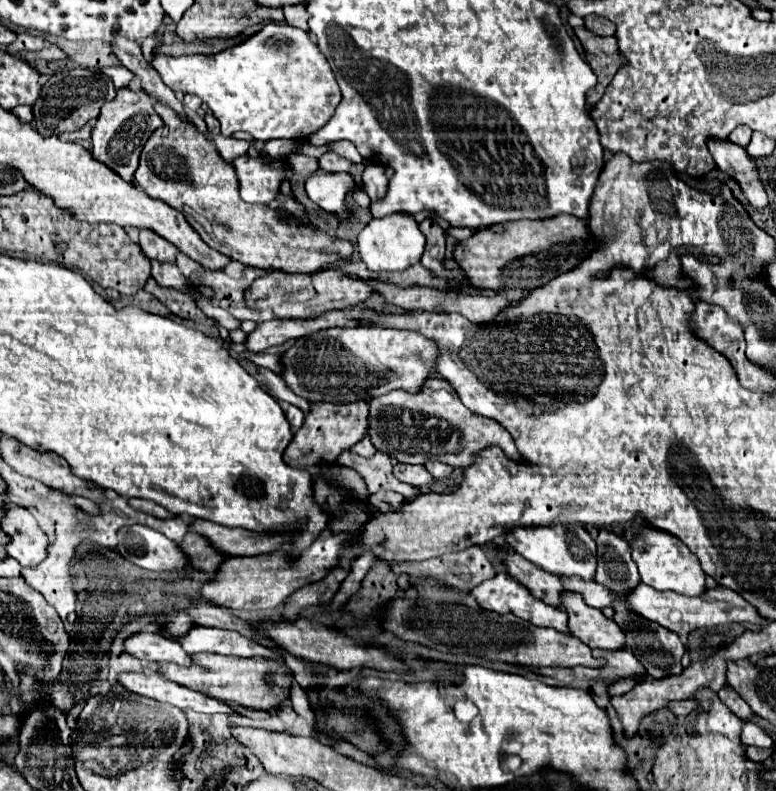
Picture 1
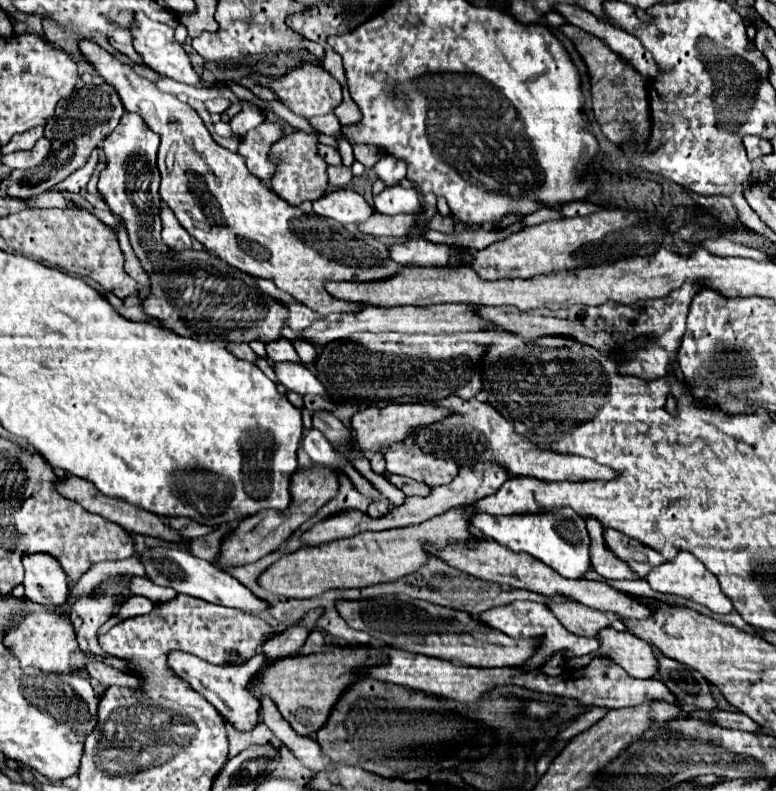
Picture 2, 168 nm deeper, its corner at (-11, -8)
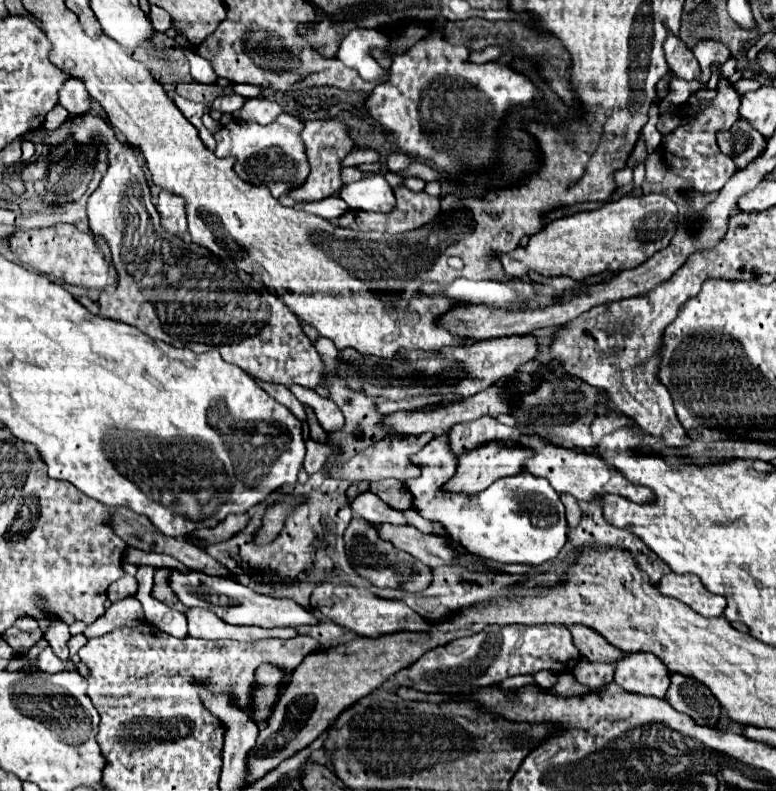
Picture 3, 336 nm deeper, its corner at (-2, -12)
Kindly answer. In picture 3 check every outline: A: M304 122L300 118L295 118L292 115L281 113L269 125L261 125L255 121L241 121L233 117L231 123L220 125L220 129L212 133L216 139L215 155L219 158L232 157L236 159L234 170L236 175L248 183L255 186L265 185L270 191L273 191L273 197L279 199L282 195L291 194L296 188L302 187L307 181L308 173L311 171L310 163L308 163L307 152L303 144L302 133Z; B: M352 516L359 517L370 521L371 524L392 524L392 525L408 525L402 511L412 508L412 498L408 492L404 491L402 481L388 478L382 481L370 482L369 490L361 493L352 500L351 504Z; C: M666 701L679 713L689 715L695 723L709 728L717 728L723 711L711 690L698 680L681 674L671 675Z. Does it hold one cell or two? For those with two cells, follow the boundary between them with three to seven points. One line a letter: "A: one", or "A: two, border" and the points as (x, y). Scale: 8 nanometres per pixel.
A: one
B: two, border (368, 491), (370, 490), (389, 506), (400, 512)
C: one

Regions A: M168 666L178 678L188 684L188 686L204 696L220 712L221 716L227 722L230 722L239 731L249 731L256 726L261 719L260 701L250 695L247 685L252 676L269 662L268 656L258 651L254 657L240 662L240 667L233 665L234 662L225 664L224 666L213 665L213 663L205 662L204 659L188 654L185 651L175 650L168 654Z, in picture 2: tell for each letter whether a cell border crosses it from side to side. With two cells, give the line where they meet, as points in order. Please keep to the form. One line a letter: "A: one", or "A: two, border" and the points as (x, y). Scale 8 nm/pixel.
A: one

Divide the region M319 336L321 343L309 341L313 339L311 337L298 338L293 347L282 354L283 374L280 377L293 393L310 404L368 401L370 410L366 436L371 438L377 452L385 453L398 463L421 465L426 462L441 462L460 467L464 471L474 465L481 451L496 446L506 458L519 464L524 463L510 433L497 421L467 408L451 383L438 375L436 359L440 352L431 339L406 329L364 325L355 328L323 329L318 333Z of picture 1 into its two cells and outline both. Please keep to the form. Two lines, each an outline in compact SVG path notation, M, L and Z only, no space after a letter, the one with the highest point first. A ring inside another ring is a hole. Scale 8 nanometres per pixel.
M362 325L355 328L323 329L318 333L319 336L321 343L309 341L313 339L311 337L298 338L293 347L282 354L283 374L280 377L293 393L303 397L310 404L346 404L361 400L370 402L370 399L396 389L416 394L422 391L429 378L438 375L436 359L440 354L439 347L431 339L415 331Z
M440 375L429 378L416 394L396 389L370 399L369 405L366 436L371 438L377 452L385 453L398 463L441 462L464 471L474 465L481 451L493 446L500 448L506 458L524 463L510 433L497 421L467 408L451 383Z

